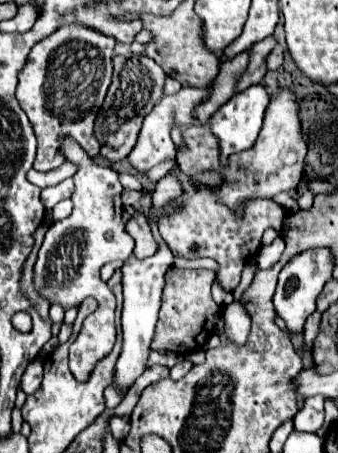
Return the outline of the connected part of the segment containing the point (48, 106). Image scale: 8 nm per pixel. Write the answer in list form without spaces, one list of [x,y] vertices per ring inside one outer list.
[[[66,25],[50,37],[36,43],[28,55],[26,67],[20,71],[16,99],[28,115],[38,137],[36,171],[52,171],[64,163],[60,153],[60,137],[72,137],[90,157],[100,153],[100,141],[94,135],[94,121],[112,79],[112,49],[114,39],[82,27]]]

